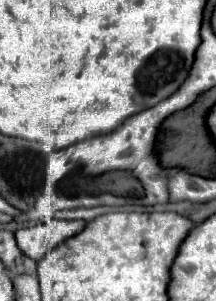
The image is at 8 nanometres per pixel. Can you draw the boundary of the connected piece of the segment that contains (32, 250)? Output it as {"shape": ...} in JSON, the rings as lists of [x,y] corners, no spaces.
{"shape":[[[48,220],[40,222],[32,228],[22,228],[16,232],[18,248],[30,256],[32,260],[40,260],[54,246],[64,242],[66,238],[78,234],[86,222],[82,220]]]}

